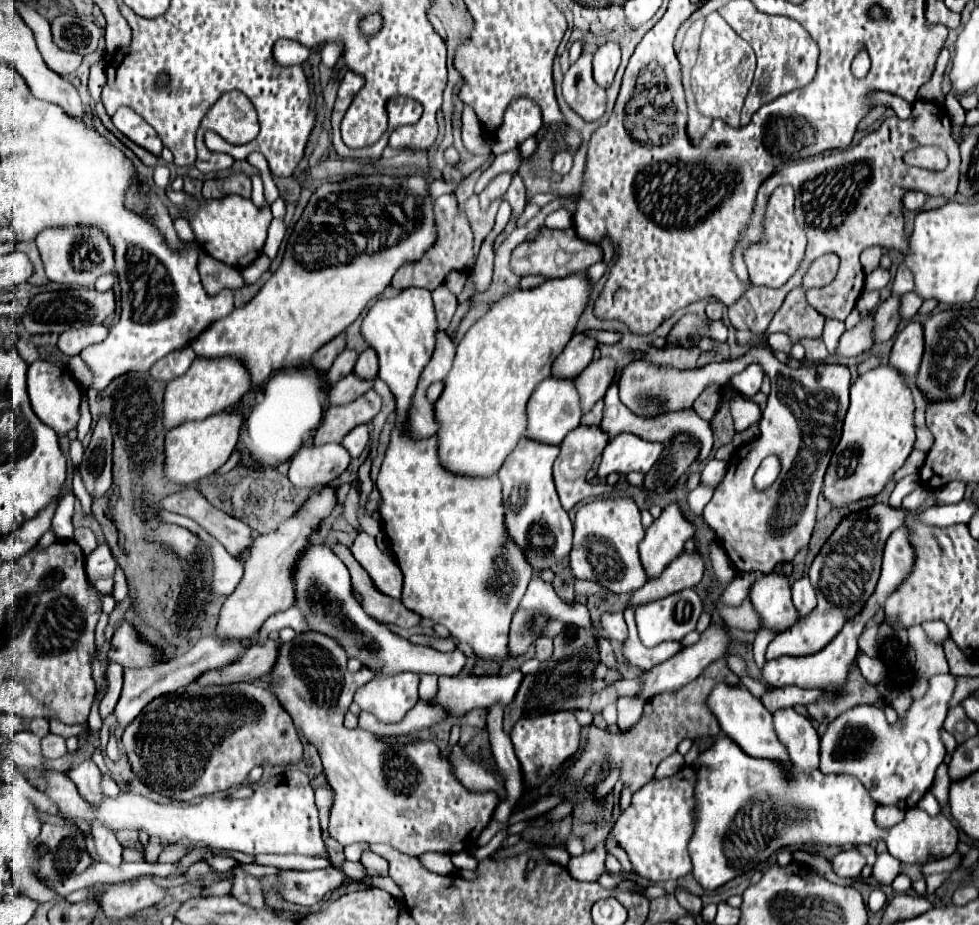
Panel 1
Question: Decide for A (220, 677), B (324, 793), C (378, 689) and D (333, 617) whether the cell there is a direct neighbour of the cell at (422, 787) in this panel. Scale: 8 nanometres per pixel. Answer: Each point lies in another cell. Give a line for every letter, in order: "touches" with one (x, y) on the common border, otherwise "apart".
A: touches (276, 659)
B: touches (331, 808)
C: touches (362, 686)
D: touches (335, 639)

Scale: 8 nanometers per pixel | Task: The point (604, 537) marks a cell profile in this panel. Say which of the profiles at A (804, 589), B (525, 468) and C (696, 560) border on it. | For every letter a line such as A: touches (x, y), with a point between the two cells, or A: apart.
A: apart
B: touches (571, 540)
C: touches (640, 587)

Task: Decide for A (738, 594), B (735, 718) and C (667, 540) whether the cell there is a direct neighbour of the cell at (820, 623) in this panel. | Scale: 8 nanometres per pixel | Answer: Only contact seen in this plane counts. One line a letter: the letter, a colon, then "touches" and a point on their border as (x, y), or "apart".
A: apart
B: apart
C: apart

